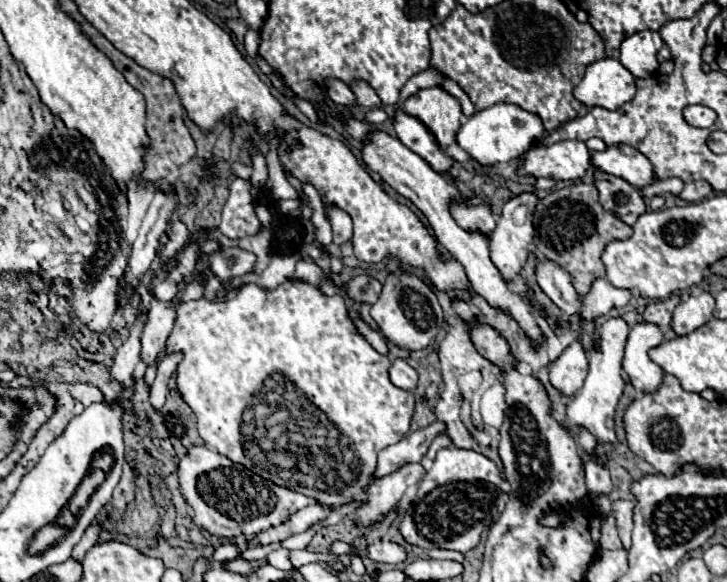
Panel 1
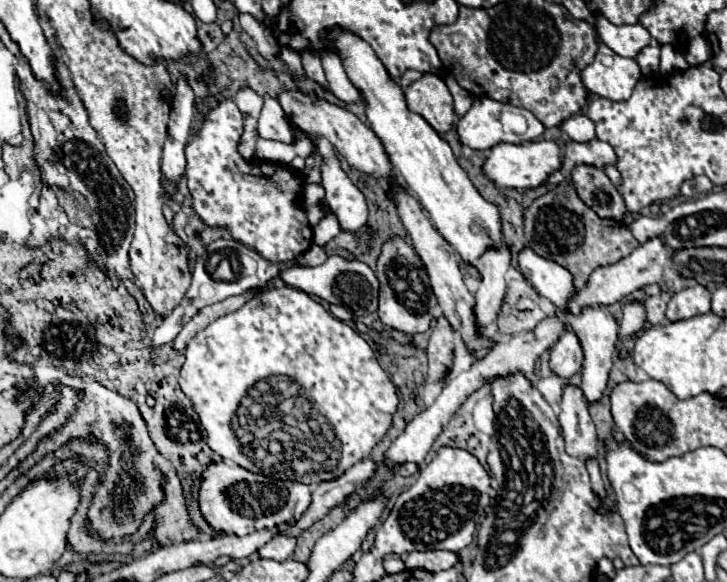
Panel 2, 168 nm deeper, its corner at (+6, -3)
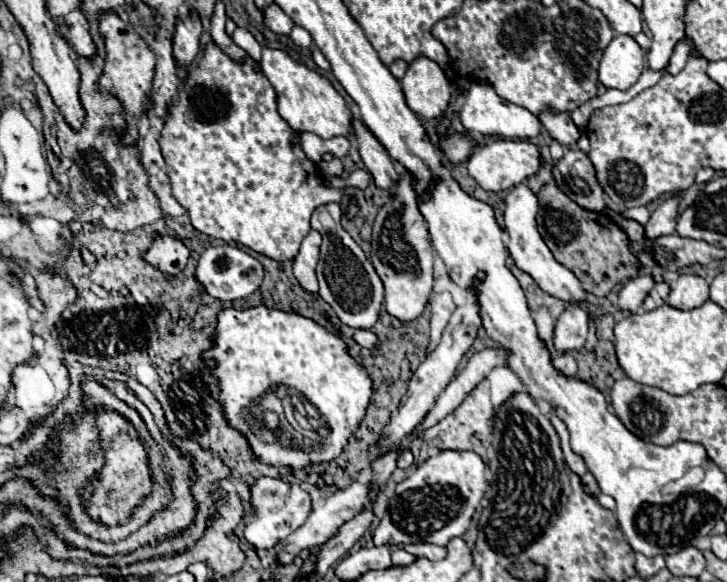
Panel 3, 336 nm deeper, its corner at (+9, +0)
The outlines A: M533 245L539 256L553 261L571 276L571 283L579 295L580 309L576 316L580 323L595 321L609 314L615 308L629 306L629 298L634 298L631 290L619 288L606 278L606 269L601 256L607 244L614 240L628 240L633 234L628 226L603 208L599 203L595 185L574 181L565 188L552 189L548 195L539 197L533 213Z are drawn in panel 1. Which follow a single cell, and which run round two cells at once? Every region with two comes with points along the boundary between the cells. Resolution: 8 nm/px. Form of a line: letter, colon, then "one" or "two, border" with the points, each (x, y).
A: two, border (605, 277), (600, 276), (594, 279), (590, 283), (588, 291), (580, 295)

